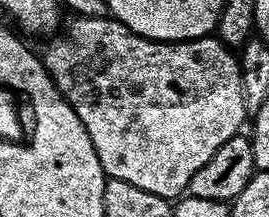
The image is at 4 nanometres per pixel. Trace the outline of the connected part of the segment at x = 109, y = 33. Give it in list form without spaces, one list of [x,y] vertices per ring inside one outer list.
[[[78,16],[70,21],[70,24],[68,21],[64,25],[60,34],[54,35],[48,41],[50,44],[46,46],[45,52],[43,51],[45,68],[49,72],[49,77],[57,83],[57,88],[63,94],[63,98],[72,106],[75,114],[79,114],[87,134],[91,134],[91,146],[95,146],[95,154],[99,154],[99,162],[103,166],[106,177],[111,180],[131,182],[131,186],[137,186],[141,190],[147,190],[148,193],[168,200],[178,199],[188,189],[190,180],[195,176],[196,171],[211,158],[212,154],[215,154],[215,150],[219,146],[223,146],[224,142],[240,133],[242,129],[240,127],[244,120],[246,123],[247,113],[243,86],[241,85],[241,66],[234,49],[218,40],[213,34],[200,36],[194,40],[175,40],[172,42],[148,40],[145,36],[135,34],[123,21],[109,16],[103,18]]]

